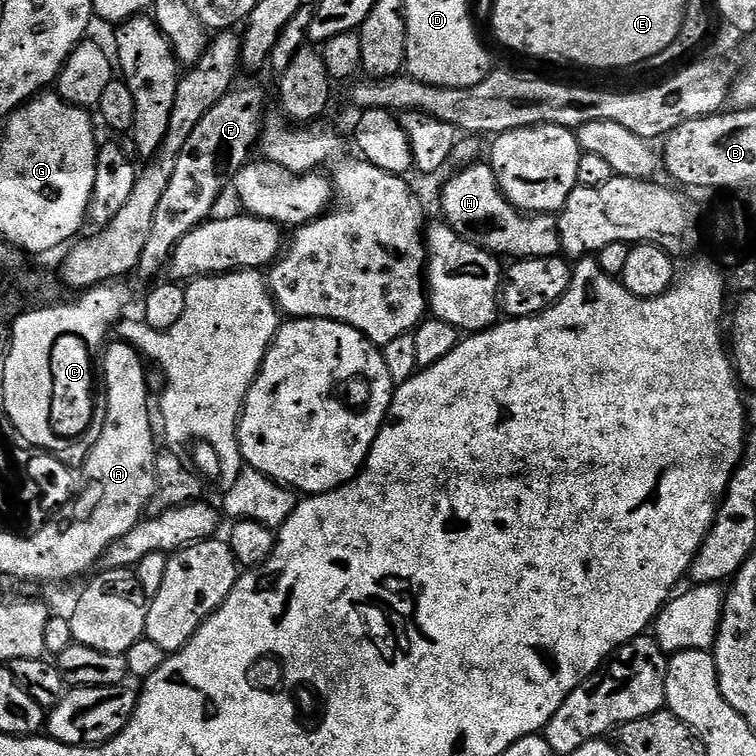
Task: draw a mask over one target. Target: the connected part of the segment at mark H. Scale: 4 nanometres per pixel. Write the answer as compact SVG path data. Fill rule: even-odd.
M473 163L467 170L461 171L464 172L461 176L456 176L453 180L445 182L444 193L440 196L440 208L444 211L443 223L449 224L466 242L470 242L479 248L485 248L487 252L500 258L512 256L508 258L529 260L530 258L557 255L560 252L560 225L557 217L552 214L525 214L519 212L500 193L500 187L496 181L496 176L492 172L491 163L480 163Z

